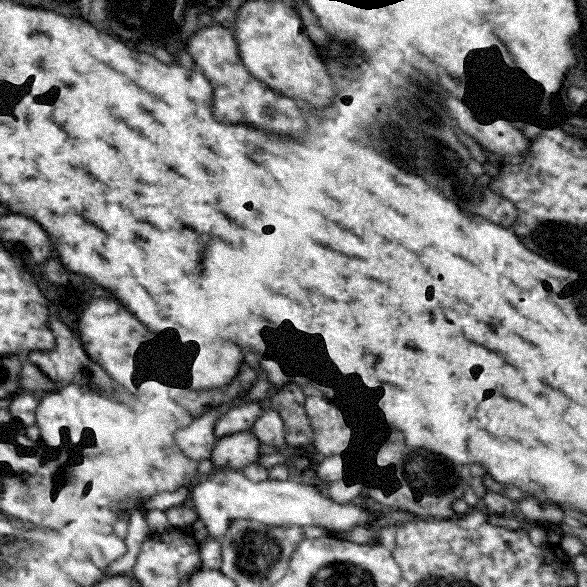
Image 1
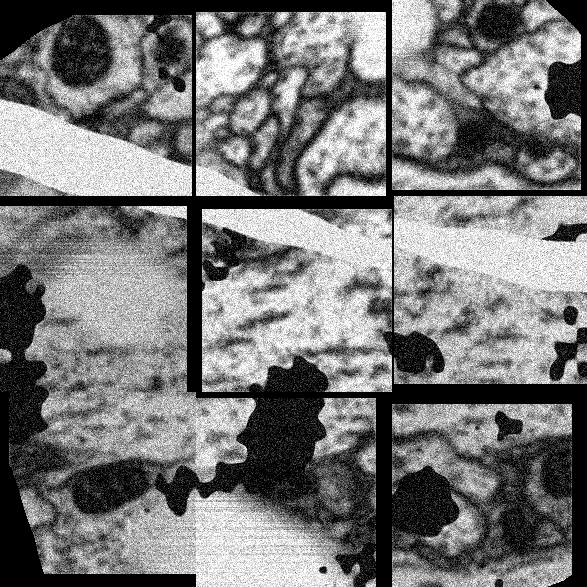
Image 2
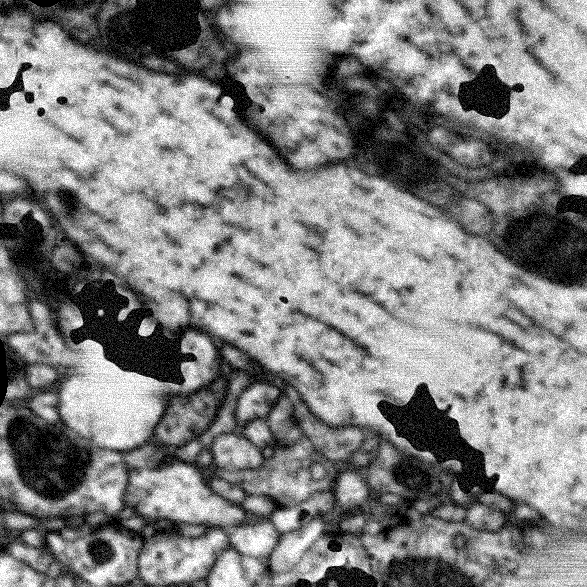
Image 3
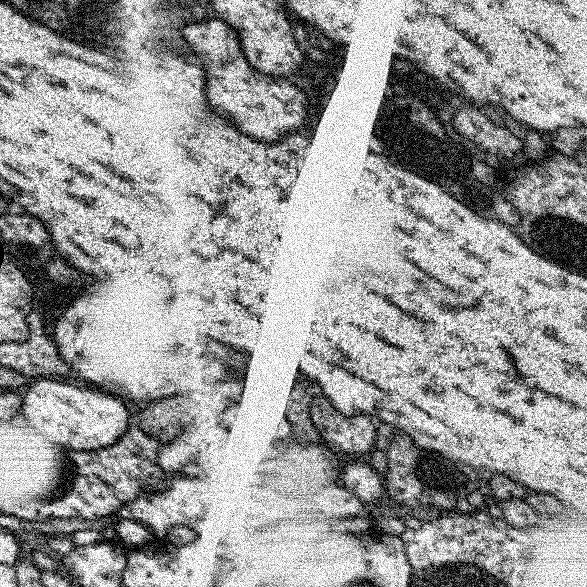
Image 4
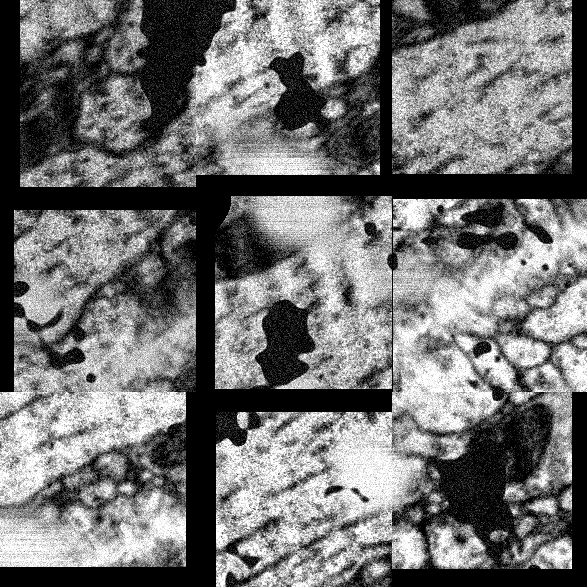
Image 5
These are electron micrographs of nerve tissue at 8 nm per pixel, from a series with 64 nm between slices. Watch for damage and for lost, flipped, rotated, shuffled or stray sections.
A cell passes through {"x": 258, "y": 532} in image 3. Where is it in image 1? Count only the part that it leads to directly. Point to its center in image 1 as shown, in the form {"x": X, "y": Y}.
{"x": 211, "y": 551}

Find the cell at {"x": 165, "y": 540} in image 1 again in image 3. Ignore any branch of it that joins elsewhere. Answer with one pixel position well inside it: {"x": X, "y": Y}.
{"x": 168, "y": 559}

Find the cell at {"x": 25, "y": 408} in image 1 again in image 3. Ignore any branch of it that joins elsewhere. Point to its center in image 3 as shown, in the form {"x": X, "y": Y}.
{"x": 45, "y": 404}

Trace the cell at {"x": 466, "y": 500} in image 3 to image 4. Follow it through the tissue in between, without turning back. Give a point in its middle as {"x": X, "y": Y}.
{"x": 502, "y": 488}

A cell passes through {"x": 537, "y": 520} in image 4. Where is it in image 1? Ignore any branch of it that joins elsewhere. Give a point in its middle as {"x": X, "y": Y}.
{"x": 498, "y": 504}

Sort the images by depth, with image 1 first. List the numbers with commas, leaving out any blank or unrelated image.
1, 2, 4, 5, 3

